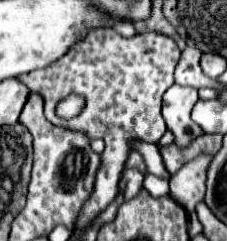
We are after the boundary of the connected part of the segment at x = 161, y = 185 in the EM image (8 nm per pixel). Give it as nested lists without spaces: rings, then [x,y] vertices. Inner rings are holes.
[[[146,173],[144,177],[144,187],[152,193],[152,195],[164,195],[168,193],[168,179],[160,179],[152,173]]]

